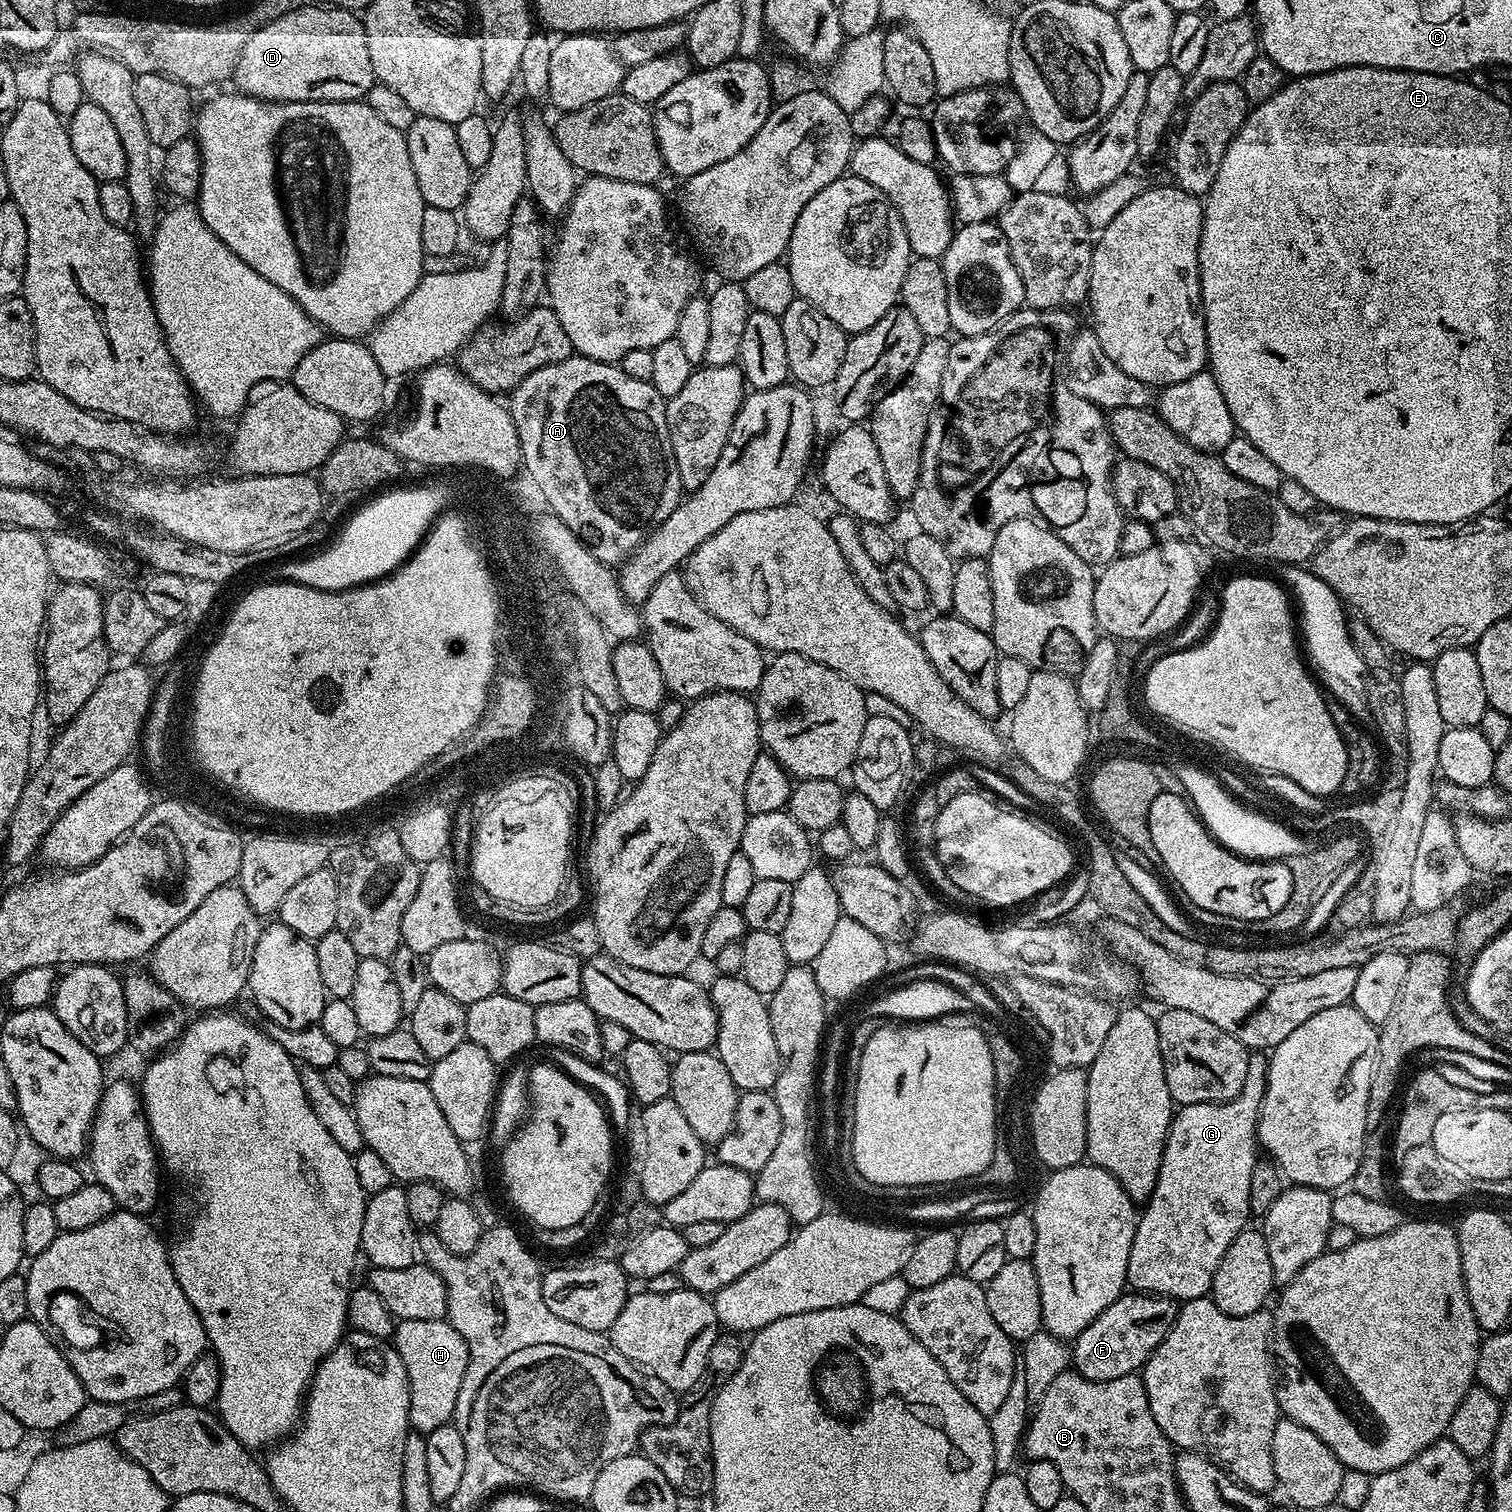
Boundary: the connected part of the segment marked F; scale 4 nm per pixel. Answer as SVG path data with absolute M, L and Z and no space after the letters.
M1133 1291L1132 1296L1128 1295L1121 1294L1110 1306L1106 1306L1106 1310L1102 1310L1102 1314L1098 1314L1098 1318L1094 1318L1094 1322L1090 1322L1090 1326L1086 1326L1086 1330L1082 1330L1082 1334L1078 1334L1071 1345L1070 1360L1074 1365L1074 1371L1082 1378L1106 1382L1139 1373L1144 1363L1151 1358L1154 1349L1162 1342L1162 1338L1166 1338L1170 1326L1176 1320L1177 1301L1166 1296L1137 1291Z

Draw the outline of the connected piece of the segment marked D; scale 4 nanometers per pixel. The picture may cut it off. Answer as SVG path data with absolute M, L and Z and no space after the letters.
M296 6L263 24L246 42L234 77L243 95L278 102L364 100L375 83L363 19L355 11L331 6Z

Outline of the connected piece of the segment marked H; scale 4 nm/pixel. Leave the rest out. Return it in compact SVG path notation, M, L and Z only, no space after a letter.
M447 1319L399 1321L393 1327L390 1343L396 1349L402 1366L408 1375L408 1427L413 1433L427 1434L438 1426L449 1423L456 1415L458 1390L462 1390L462 1378L468 1365L468 1347Z

